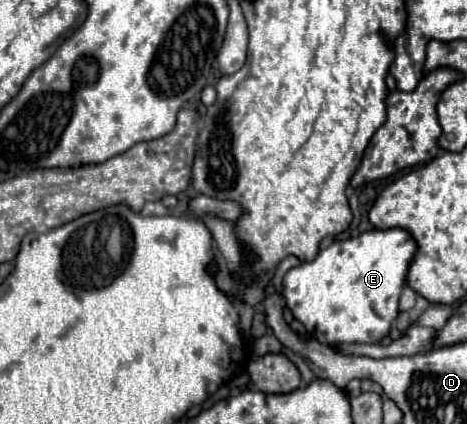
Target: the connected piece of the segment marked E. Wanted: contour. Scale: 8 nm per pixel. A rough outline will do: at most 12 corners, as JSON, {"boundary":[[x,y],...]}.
{"boundary":[[334,241],[282,297],[324,345],[380,343],[416,243]]}

